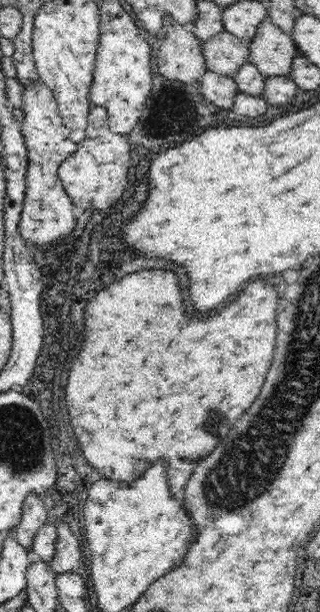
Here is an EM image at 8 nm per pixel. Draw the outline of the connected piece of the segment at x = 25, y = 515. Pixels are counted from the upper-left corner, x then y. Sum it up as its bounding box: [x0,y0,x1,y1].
[17,495,47,555]

